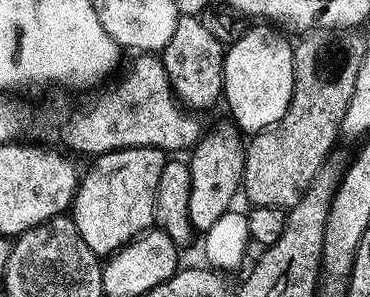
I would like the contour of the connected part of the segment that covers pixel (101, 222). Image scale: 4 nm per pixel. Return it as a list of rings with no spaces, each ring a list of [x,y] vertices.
[[[131,147],[130,149],[116,149],[110,153],[102,153],[92,158],[93,166],[84,170],[80,178],[77,194],[73,196],[71,216],[75,227],[79,227],[79,235],[83,235],[83,243],[91,247],[98,258],[105,259],[128,245],[136,237],[154,228],[157,208],[155,199],[159,191],[159,175],[163,175],[163,167],[167,160],[166,150],[155,147]]]

